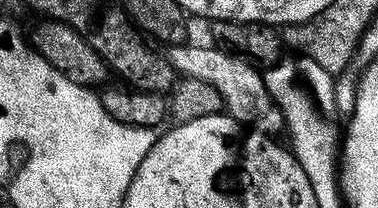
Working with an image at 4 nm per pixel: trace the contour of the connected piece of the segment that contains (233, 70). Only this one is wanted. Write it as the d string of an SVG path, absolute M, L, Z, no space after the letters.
M185 43L173 45L167 50L166 56L176 68L177 74L184 77L202 79L202 83L210 83L222 95L228 116L240 122L241 126L253 125L255 132L260 135L272 135L268 133L281 132L282 122L276 105L272 102L272 96L268 94L268 88L264 82L264 73L255 65L246 63L237 57L231 57L225 49L215 44L192 45Z

